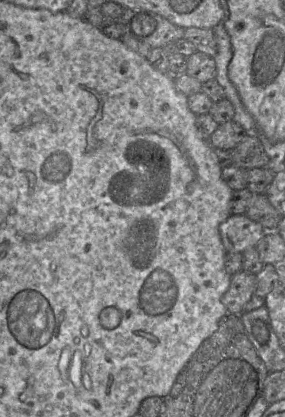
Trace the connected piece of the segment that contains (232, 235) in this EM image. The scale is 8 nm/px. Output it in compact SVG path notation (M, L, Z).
M231 214L219 226L220 237L227 252L242 253L249 247L255 247L266 232L246 214Z

